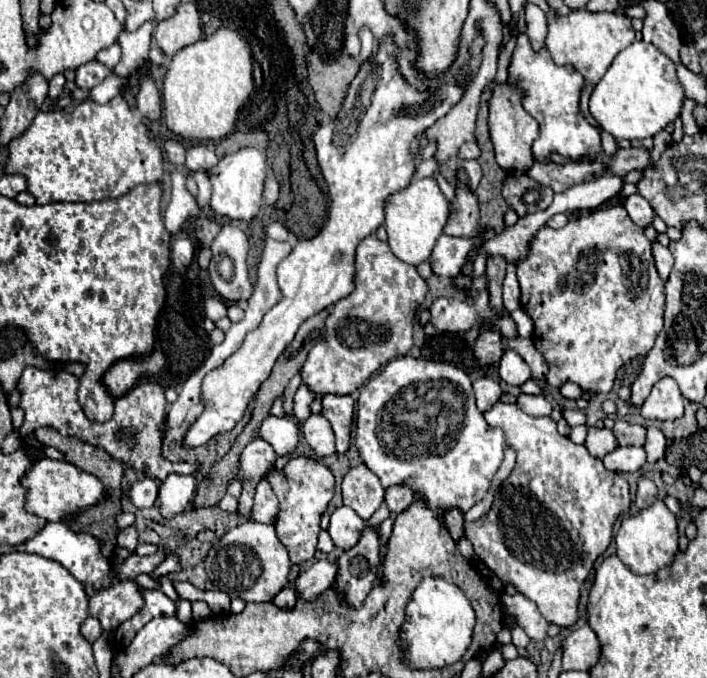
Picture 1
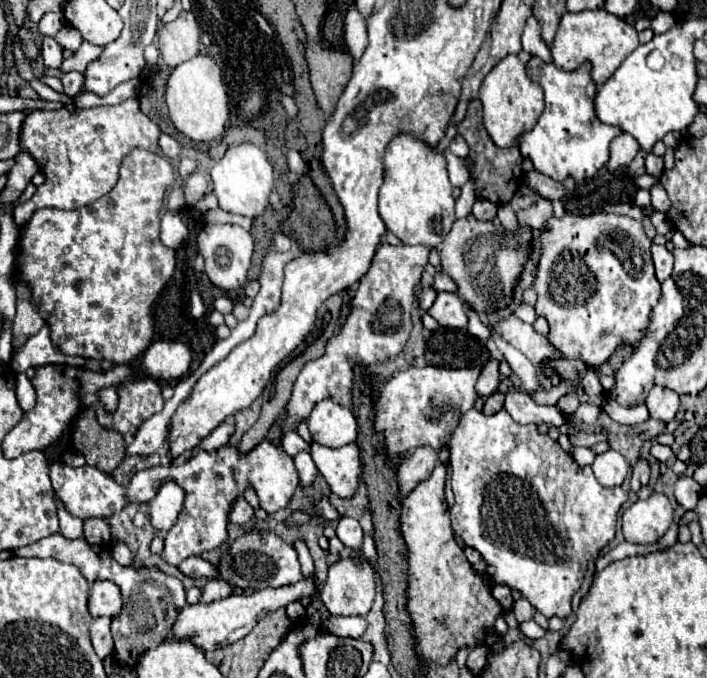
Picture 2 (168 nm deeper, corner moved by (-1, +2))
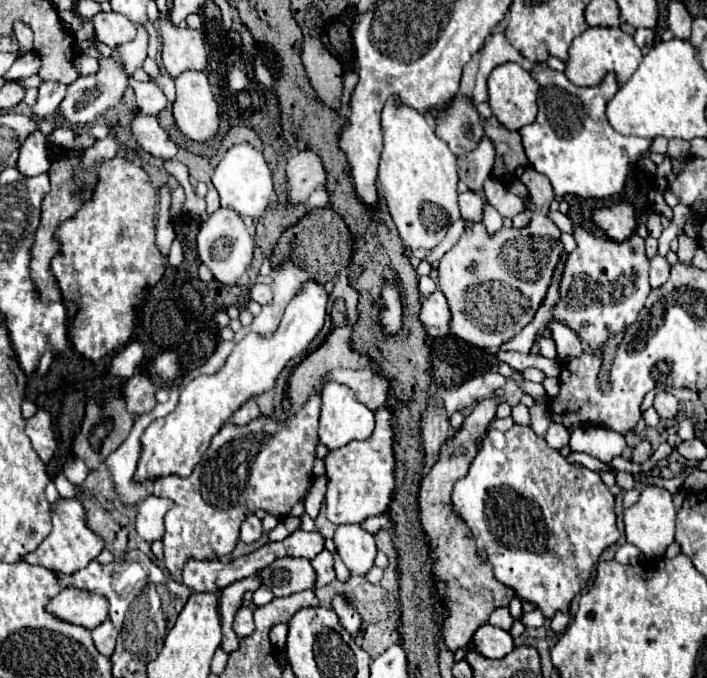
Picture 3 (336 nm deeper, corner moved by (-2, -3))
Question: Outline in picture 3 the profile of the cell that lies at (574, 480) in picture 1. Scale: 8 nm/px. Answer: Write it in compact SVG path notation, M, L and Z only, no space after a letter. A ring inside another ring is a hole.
M514 424L506 432L486 432L468 474L454 484L452 506L456 516L476 538L478 554L484 562L492 564L494 578L512 588L520 600L540 608L546 618L570 610L570 602L586 586L594 562L620 538L614 496L608 492L598 472L574 466L562 458L546 440L538 438L530 426Z

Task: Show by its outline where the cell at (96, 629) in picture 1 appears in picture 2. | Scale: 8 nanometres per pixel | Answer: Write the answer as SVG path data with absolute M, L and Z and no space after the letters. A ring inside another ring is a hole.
M99 617L91 623L91 641L93 641L95 653L101 659L105 659L113 653L113 637L109 631L109 623L111 623L109 617Z

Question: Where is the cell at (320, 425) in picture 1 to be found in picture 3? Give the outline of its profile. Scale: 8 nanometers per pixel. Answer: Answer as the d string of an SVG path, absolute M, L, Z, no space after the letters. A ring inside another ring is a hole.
M326 384L322 390L322 414L320 414L320 430L318 438L328 448L346 446L352 440L366 440L374 430L374 414L354 398L354 392L340 384Z

